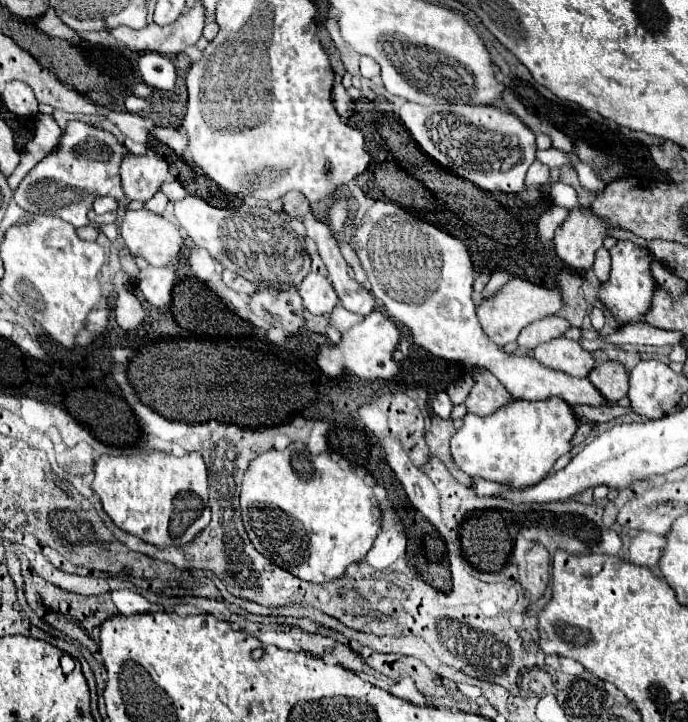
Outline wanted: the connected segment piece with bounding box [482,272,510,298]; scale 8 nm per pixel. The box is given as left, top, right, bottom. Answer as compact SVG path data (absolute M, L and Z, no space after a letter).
M494 272L482 293L483 298L494 295L500 286L504 286L508 282L508 278L510 278L510 274L506 274L506 272Z

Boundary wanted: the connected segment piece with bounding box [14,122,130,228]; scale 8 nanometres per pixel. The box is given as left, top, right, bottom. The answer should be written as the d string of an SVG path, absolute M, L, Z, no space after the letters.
M70 122L60 138L60 148L50 152L28 172L14 192L14 200L28 214L54 214L78 228L88 225L88 210L92 208L94 194L126 202L120 186L120 164L124 156L130 156L130 150L110 132L84 122Z

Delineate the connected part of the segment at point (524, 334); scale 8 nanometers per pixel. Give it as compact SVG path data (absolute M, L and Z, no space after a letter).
M542 318L542 320L536 320L536 322L528 324L520 332L518 346L534 350L542 342L548 342L552 338L560 338L566 332L568 326L570 326L570 322L564 320L564 318Z

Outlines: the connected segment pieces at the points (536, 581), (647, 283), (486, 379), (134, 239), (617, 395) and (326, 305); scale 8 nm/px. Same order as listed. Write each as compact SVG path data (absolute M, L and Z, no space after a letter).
M518 536L512 556L518 564L520 586L524 588L528 602L534 604L538 598L544 596L548 586L548 578L550 578L548 550L538 542L528 542L526 538Z
M618 242L610 250L610 254L612 254L610 280L600 286L598 298L608 306L608 310L618 322L638 322L646 308L650 308L654 288L658 286L650 272L650 254L648 250L636 246L634 242Z
M474 368L470 372L470 376L474 380L474 386L472 386L470 396L466 400L468 412L486 416L486 414L492 414L498 408L514 402L514 396L486 368Z
M144 208L126 212L120 232L130 254L142 256L152 266L172 266L182 256L184 240L180 230Z
M604 362L596 368L590 370L588 374L590 382L594 384L594 388L610 402L616 404L620 398L626 396L626 388L628 388L628 372L624 370L622 364L618 362Z
M308 274L298 288L302 304L312 314L330 314L338 304L338 296L328 278L320 274Z

